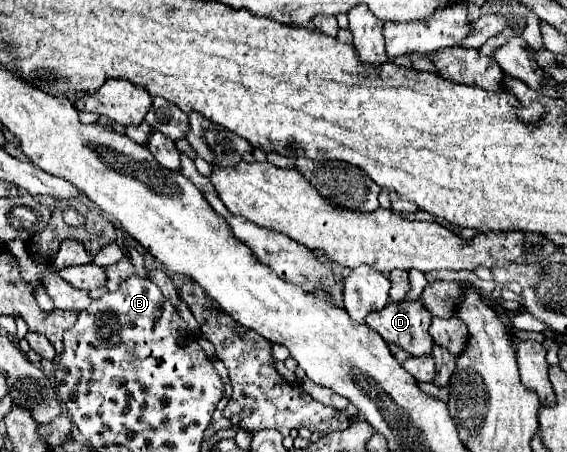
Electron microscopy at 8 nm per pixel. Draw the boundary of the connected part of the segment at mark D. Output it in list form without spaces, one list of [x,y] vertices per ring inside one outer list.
[[[390,300],[382,310],[370,312],[366,316],[366,326],[376,330],[386,344],[396,344],[402,350],[406,350],[410,356],[422,356],[422,354],[430,354],[432,344],[434,344],[432,336],[428,334],[430,320],[432,320],[432,316],[420,300],[416,300],[416,302],[392,302]]]

